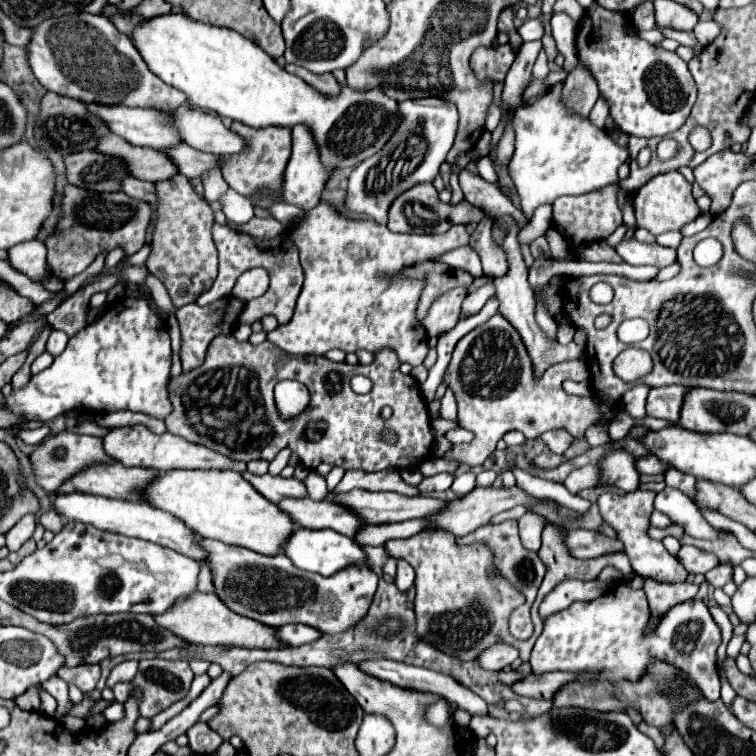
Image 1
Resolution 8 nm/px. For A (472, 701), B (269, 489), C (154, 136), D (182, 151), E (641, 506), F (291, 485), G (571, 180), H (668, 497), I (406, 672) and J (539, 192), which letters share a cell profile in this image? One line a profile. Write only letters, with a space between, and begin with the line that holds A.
A I
B F
C
D
E
G J
H

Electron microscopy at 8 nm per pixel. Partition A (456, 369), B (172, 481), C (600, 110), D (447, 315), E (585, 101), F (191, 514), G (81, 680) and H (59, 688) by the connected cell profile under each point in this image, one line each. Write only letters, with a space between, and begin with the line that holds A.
A
B F
C
D
E
G
H

